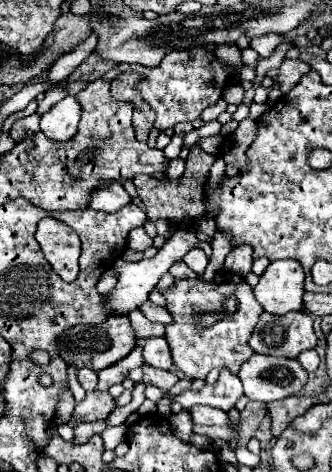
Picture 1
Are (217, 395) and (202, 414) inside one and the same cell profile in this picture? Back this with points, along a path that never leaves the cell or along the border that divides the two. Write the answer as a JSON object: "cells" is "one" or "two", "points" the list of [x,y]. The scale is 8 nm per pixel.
{"cells":"two","points":[[188,411],[189,407],[196,406],[196,404],[204,404],[205,406],[220,408],[220,410],[224,410],[227,413]]}

